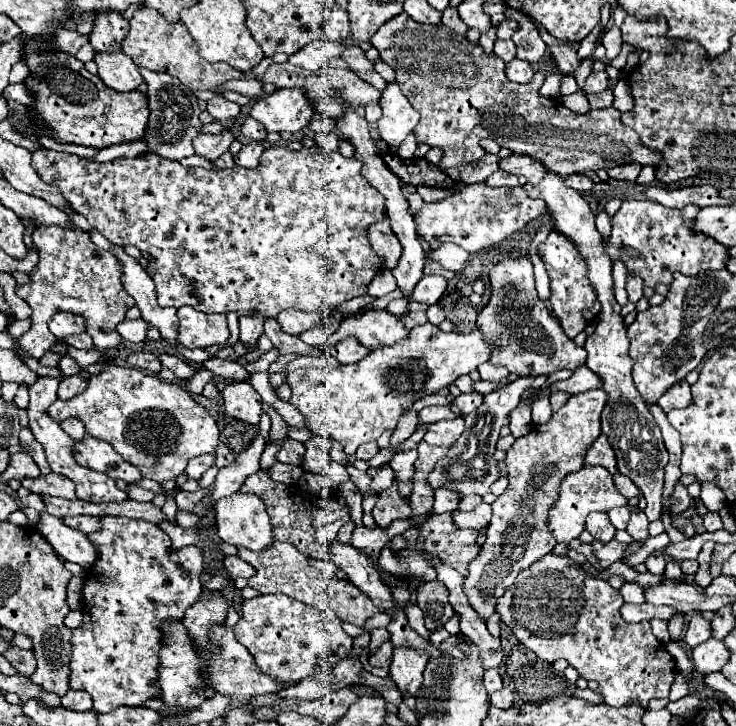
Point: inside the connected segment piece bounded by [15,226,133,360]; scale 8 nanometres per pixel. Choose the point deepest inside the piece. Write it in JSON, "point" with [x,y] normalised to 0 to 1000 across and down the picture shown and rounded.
{"point":[99,377]}

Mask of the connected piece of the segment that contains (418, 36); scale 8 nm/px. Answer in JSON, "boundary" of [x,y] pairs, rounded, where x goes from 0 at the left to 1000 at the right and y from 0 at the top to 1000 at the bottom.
{"boundary":[[[545,17],[512,41],[504,61],[515,69],[518,83],[537,94],[545,127],[572,157],[561,179],[567,196],[602,207],[599,231],[621,231],[640,223],[640,204],[648,204],[651,193],[662,187],[697,212],[735,220],[740,231],[760,242],[833,231],[855,223],[868,223],[874,229],[893,229],[898,223],[898,215],[882,209],[868,187],[844,168],[844,154],[833,146],[781,157],[762,140],[743,138],[735,152],[732,118],[740,102],[730,99],[721,113],[697,116],[683,99],[681,80],[662,77],[654,63],[640,63],[635,52],[613,44],[602,33],[567,33]]]}

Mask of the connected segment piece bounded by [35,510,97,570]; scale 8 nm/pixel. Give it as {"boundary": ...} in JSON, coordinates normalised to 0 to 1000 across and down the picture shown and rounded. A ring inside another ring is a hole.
{"boundary":[[[61,702],[53,708],[53,716],[48,722],[50,733],[94,774],[105,774],[115,785],[121,785],[132,769],[126,749],[118,744],[115,736],[88,725],[86,713],[69,711]]]}

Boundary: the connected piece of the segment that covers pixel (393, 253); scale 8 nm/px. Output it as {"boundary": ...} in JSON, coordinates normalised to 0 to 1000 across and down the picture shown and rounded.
{"boundary":[[[520,300],[512,309],[504,309],[501,333],[526,369],[534,369],[539,364],[539,358],[545,353],[545,336],[542,336],[539,325],[534,325],[534,317],[531,317],[526,300]]]}

